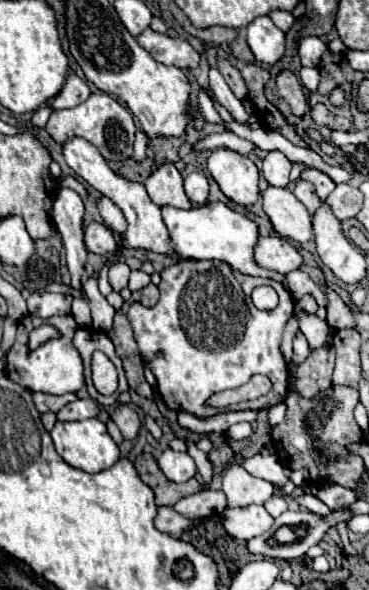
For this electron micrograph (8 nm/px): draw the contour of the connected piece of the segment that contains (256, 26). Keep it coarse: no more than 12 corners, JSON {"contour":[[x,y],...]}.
{"contour":[[268,16],[248,26],[248,46],[272,66],[284,56],[284,32]]}

